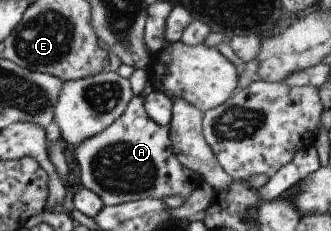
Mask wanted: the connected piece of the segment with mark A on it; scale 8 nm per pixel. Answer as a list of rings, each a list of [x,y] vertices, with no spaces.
[[[134,69],[128,78],[134,97],[127,110],[107,130],[87,139],[74,149],[79,164],[81,183],[97,193],[106,206],[117,206],[146,198],[164,199],[170,195],[185,197],[183,203],[205,179],[186,167],[176,155],[170,127],[162,127],[148,115],[146,100],[142,95],[149,80],[146,69]]]

